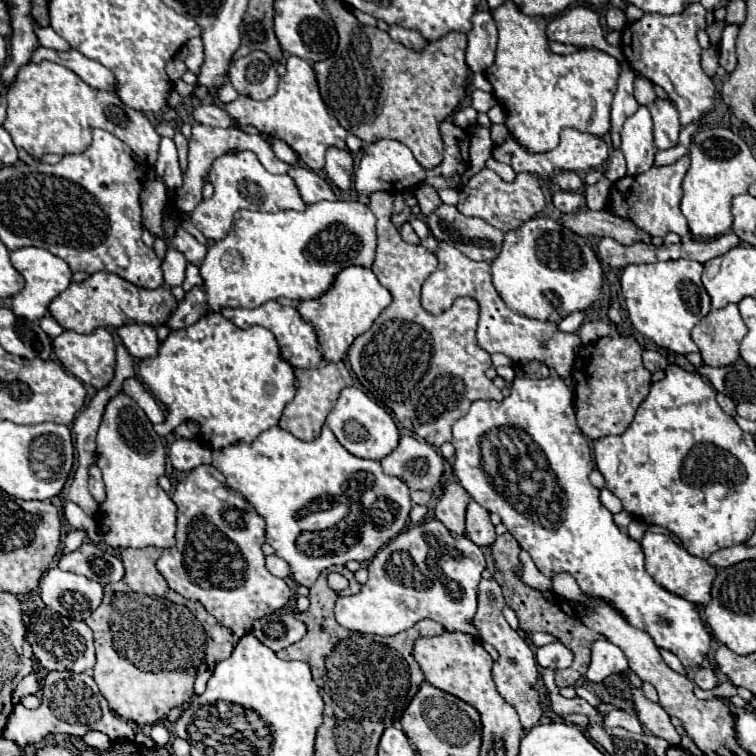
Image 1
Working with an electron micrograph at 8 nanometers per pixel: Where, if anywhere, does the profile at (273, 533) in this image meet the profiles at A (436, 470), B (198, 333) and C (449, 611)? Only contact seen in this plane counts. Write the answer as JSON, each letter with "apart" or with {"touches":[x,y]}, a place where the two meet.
{"A":{"touches":[394,476]},"B":{"touches":[243,440]},"C":{"touches":[386,544]}}

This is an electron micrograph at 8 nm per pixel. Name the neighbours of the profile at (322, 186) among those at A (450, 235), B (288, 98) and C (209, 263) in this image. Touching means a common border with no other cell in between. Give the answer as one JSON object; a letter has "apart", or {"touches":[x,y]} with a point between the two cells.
{"A":"apart","B":{"touches":[309,168]},"C":{"touches":[323,200]}}

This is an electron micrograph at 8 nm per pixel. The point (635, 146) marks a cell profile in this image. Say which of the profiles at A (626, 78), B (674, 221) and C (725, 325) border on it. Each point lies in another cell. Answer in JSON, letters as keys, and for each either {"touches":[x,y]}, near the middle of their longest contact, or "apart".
{"A":{"touches":[623,125]},"B":{"touches":[640,172]},"C":"apart"}

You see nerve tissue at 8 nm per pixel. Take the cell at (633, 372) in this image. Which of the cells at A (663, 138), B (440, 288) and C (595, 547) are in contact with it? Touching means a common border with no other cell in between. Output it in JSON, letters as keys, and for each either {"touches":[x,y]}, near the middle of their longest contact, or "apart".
{"A":"apart","B":{"touches":[574,359]},"C":{"touches":[575,419]}}

